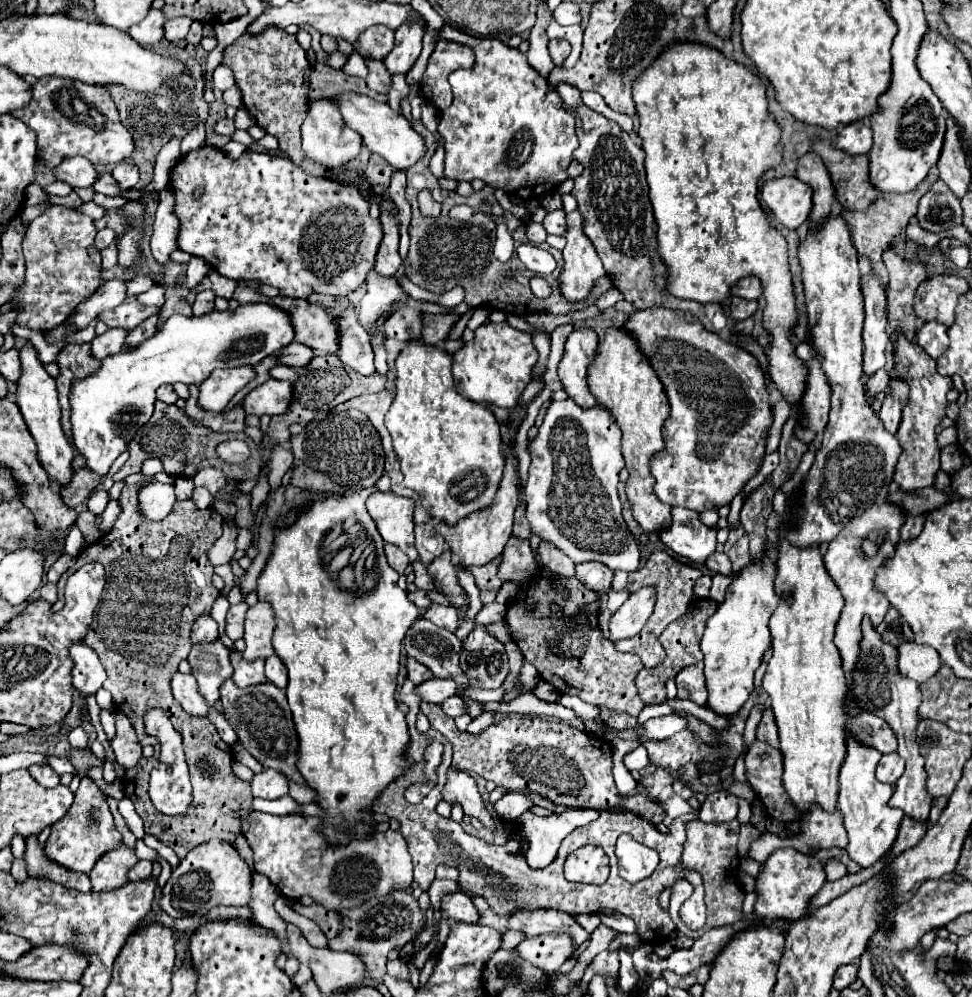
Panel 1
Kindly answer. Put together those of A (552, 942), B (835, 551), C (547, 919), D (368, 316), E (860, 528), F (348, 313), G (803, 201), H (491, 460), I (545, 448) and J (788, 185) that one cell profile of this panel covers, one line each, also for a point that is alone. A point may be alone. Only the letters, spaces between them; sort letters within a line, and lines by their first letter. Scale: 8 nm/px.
A
B E
C
D
F
G J
H
I

